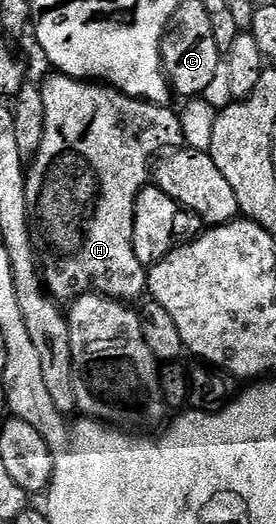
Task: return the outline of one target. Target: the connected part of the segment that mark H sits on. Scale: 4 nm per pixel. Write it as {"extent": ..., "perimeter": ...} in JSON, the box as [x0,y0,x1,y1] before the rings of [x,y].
{"extent":[26,73,184,301],"perimeter":[[[61,73],[51,74],[47,83],[41,84],[44,97],[44,135],[40,141],[40,149],[34,155],[26,171],[26,201],[32,205],[32,231],[35,248],[40,252],[41,273],[44,286],[55,300],[73,301],[82,295],[91,293],[105,295],[107,299],[119,301],[141,300],[148,291],[148,271],[140,261],[136,261],[136,249],[132,245],[132,229],[134,228],[134,210],[138,195],[151,182],[152,164],[163,153],[171,149],[181,148],[184,144],[184,130],[181,117],[173,106],[160,103],[148,103],[144,99],[133,99],[131,95],[118,91],[113,85],[99,85],[94,81],[73,79]]]}

